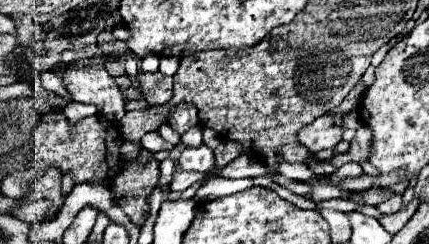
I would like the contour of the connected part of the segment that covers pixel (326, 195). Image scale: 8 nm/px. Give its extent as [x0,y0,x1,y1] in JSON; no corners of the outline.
[310,183,348,201]

